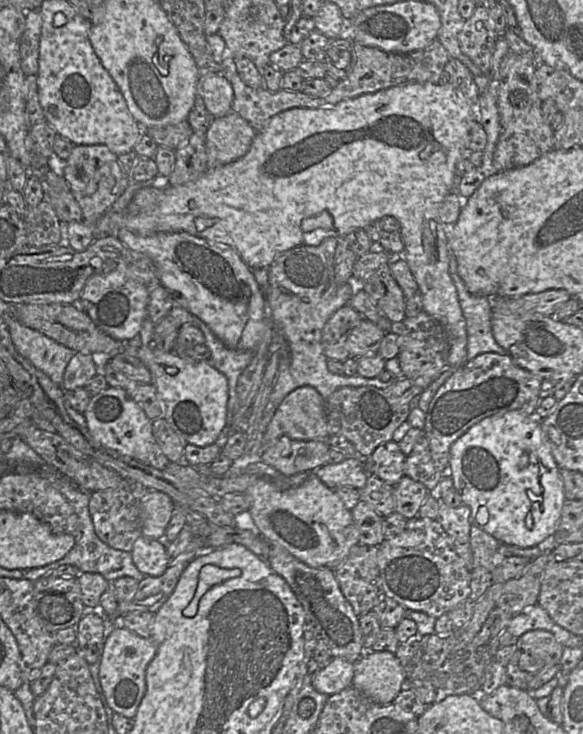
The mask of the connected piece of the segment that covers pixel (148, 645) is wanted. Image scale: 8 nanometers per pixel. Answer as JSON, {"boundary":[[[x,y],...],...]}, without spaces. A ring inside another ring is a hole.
{"boundary":[[[121,621],[107,636],[100,660],[99,679],[109,706],[115,713],[134,718],[146,691],[146,669],[157,647],[151,638],[144,638],[123,627]]]}

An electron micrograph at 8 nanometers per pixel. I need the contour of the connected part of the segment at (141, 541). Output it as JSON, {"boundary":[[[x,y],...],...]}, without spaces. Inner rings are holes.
{"boundary":[[[140,536],[131,551],[133,562],[145,576],[160,576],[169,566],[166,547],[163,541]]]}

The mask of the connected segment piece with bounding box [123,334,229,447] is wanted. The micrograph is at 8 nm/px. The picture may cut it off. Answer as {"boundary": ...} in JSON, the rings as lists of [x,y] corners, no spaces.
{"boundary":[[[140,334],[124,343],[124,351],[139,358],[151,373],[152,384],[157,389],[158,398],[164,408],[164,419],[171,428],[187,443],[204,447],[215,443],[227,425],[227,404],[229,399],[227,377],[213,367],[207,360],[193,361],[178,356],[175,352],[163,352],[145,346],[140,341]]]}

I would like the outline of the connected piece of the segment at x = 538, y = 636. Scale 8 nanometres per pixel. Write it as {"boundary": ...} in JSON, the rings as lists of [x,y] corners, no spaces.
{"boundary":[[[531,630],[518,638],[518,667],[528,673],[537,673],[560,663],[563,646],[546,630]]]}

